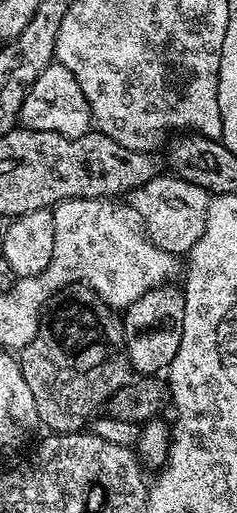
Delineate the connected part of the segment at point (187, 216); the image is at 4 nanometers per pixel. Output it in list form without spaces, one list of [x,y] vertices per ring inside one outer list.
[[[175,176],[167,177],[151,178],[146,184],[131,191],[130,210],[138,216],[149,242],[171,254],[184,256],[194,248],[198,236],[202,236],[210,195],[208,191],[198,188],[198,184],[190,184]]]

